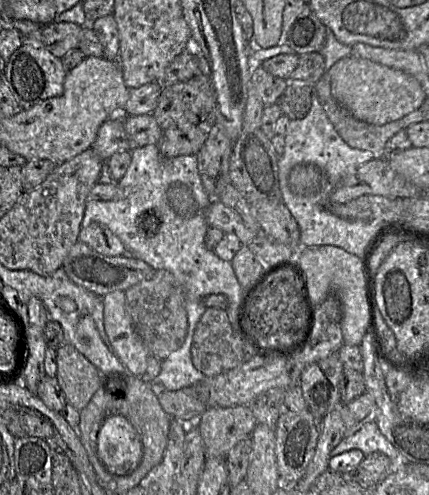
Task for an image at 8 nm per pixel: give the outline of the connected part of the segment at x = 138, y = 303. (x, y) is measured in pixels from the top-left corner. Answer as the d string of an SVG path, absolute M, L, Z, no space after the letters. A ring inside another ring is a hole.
M156 270L151 278L133 285L124 293L126 312L150 356L165 360L171 353L183 345L188 329L186 294L184 287L174 274L166 270Z

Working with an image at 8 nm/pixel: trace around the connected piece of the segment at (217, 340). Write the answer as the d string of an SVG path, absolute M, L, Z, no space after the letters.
M206 308L194 332L191 359L194 367L206 377L231 370L245 360L240 335L233 331L226 310Z

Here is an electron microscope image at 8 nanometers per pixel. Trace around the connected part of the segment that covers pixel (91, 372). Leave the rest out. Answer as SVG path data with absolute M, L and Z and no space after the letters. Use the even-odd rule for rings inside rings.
M64 343L56 350L57 379L68 405L81 411L101 386L100 371L73 346Z

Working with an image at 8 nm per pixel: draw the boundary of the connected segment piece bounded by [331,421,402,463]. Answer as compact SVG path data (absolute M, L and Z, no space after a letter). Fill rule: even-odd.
M376 421L369 422L356 433L344 437L333 449L331 457L353 449L362 451L365 456L380 452L388 456L393 463L402 463L399 452L381 433Z

